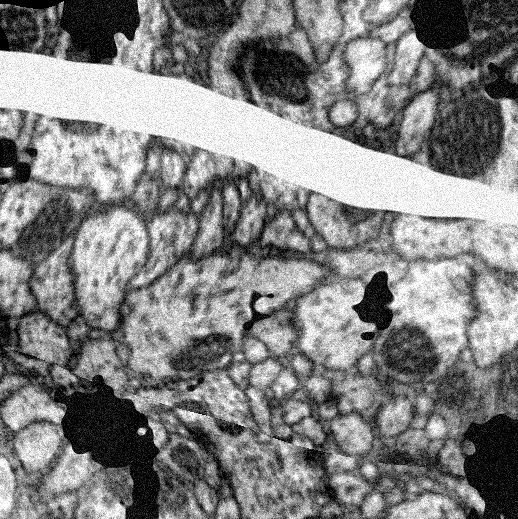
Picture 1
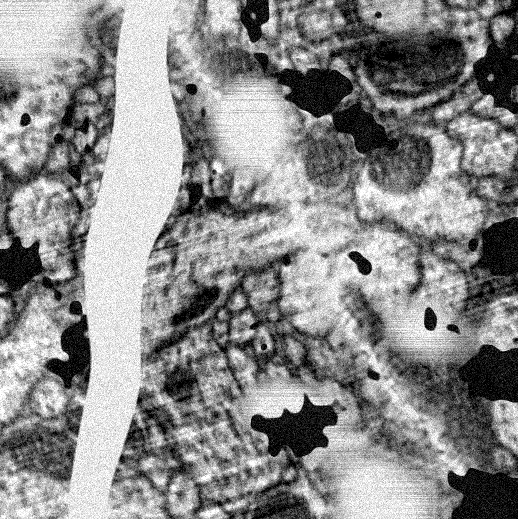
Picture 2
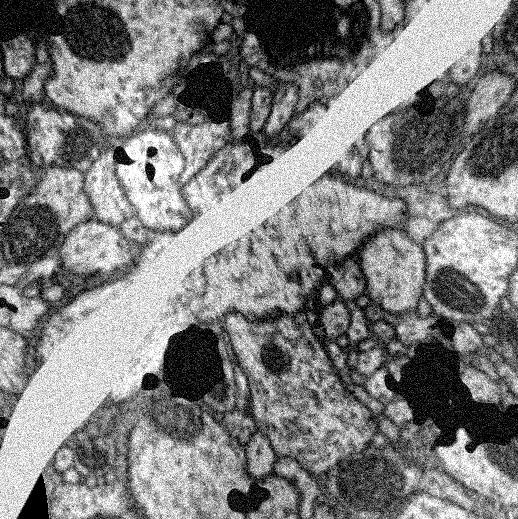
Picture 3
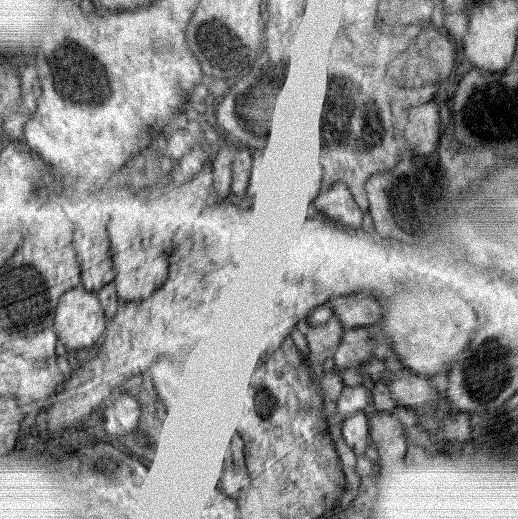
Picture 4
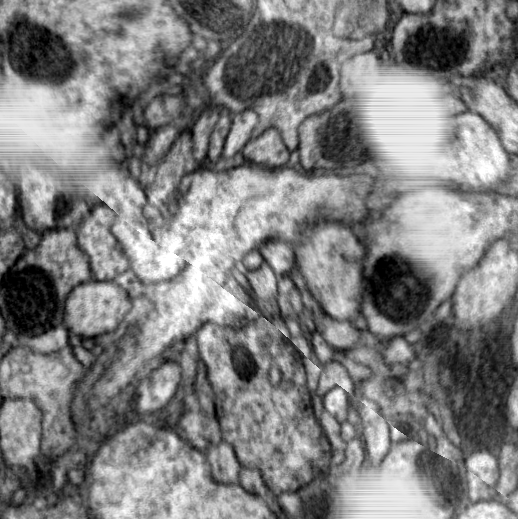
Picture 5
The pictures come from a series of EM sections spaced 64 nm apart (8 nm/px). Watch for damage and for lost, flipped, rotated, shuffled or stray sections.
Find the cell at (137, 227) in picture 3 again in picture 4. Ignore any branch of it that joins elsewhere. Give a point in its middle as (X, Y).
(109, 300)

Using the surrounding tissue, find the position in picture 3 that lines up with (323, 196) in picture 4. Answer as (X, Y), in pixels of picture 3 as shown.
(298, 117)

